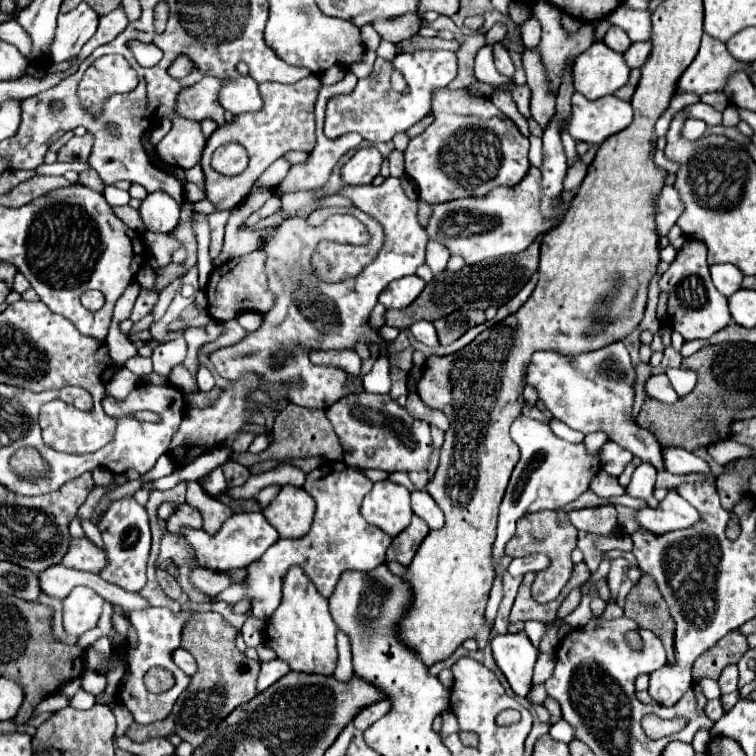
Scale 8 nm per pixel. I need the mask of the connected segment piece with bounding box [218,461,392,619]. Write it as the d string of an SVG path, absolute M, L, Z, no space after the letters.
M326 461L310 471L304 483L304 491L308 491L316 501L316 513L310 531L298 539L278 539L258 561L246 567L246 581L230 585L218 595L218 599L224 599L228 603L248 599L252 605L252 615L268 619L270 613L274 613L278 607L282 577L290 565L300 565L324 597L330 597L342 571L370 571L382 565L392 537L386 537L382 529L366 523L360 513L362 499L370 489L372 481L364 477L362 471L350 469L342 461Z

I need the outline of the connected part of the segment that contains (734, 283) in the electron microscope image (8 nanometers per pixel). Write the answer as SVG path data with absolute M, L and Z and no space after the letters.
M732 263L714 265L714 267L710 267L710 273L712 273L712 281L714 281L716 289L718 289L722 295L726 295L726 297L730 297L734 291L738 291L738 289L742 287L744 275L742 275L742 271L740 271L736 265L732 265Z

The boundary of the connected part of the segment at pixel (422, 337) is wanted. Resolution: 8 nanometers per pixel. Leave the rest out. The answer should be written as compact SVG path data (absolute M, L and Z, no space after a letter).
M416 321L414 325L410 325L410 331L412 331L412 335L420 341L420 343L424 343L424 345L438 345L438 337L436 337L436 329L434 329L434 325L430 323L430 321Z

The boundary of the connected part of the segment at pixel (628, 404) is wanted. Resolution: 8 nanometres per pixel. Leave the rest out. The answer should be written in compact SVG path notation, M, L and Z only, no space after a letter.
M622 341L578 357L564 357L556 351L538 351L532 355L526 381L538 389L538 397L546 403L546 409L568 427L582 431L584 435L602 429L608 433L610 441L628 449L642 461L652 463L658 471L664 471L662 445L648 429L638 429L630 415L634 399L634 367Z

